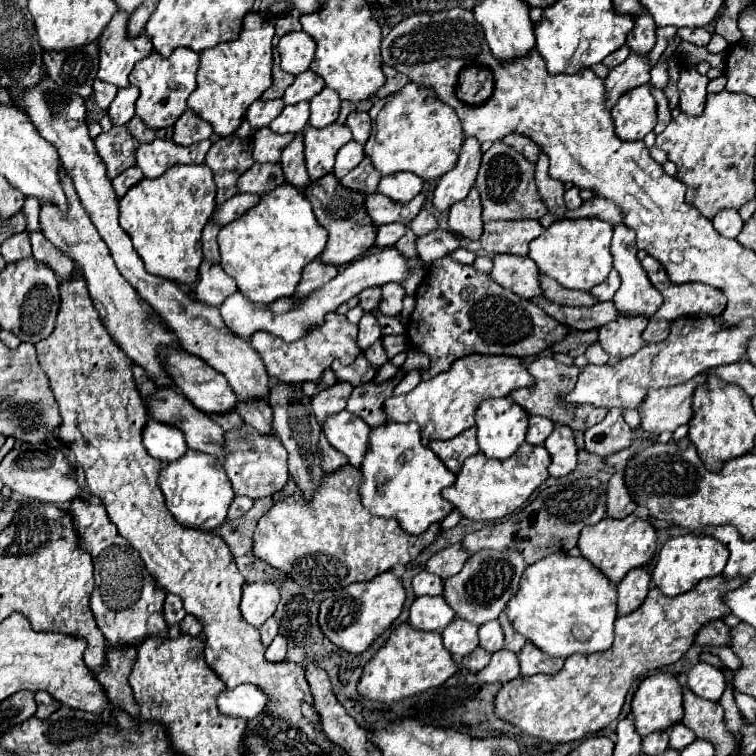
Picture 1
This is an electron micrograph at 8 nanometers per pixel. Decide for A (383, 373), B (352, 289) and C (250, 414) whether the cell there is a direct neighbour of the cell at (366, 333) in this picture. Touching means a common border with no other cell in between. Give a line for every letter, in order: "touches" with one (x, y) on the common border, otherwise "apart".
A: apart
B: apart
C: apart

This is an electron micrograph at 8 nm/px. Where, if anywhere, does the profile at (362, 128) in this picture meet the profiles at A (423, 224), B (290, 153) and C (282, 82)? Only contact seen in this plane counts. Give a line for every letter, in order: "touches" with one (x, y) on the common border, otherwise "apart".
A: apart
B: apart
C: apart

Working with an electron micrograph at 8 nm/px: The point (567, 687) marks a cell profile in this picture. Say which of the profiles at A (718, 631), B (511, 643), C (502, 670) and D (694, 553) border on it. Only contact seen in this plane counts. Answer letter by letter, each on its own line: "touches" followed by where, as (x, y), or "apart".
A: touches (703, 625)
B: apart
C: touches (511, 679)
D: touches (683, 591)

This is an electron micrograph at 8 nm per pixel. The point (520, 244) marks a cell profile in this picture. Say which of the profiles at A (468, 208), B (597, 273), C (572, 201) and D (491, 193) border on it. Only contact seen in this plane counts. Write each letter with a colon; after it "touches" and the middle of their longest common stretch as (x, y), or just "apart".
A: touches (482, 231)
B: touches (533, 239)
C: apart
D: touches (512, 219)

